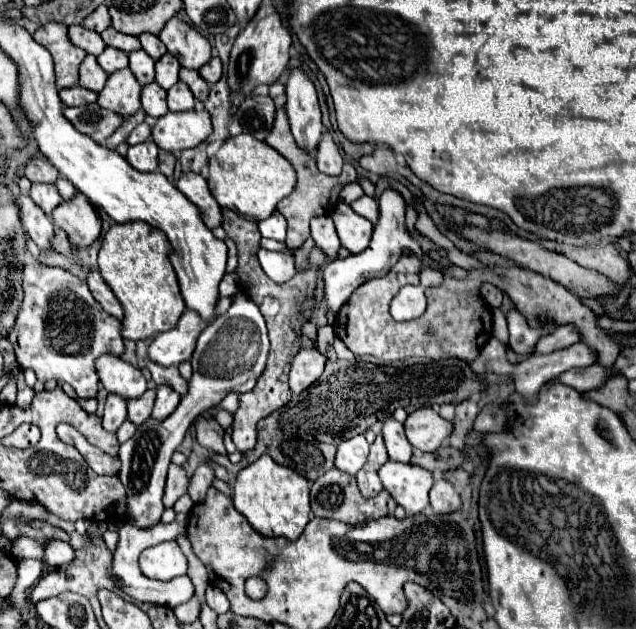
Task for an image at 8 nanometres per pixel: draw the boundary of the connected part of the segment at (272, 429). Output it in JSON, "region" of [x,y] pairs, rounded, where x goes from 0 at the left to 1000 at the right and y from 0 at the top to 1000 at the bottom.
{"region":[[[701,571],[660,583],[597,583],[585,577],[516,574],[506,599],[443,650],[406,672],[406,720],[421,720],[437,739],[459,742],[494,768],[519,742],[538,698],[575,688],[588,672],[601,672],[626,647],[646,657],[659,647],[726,641],[742,625],[761,622],[764,609],[733,574]]]}

